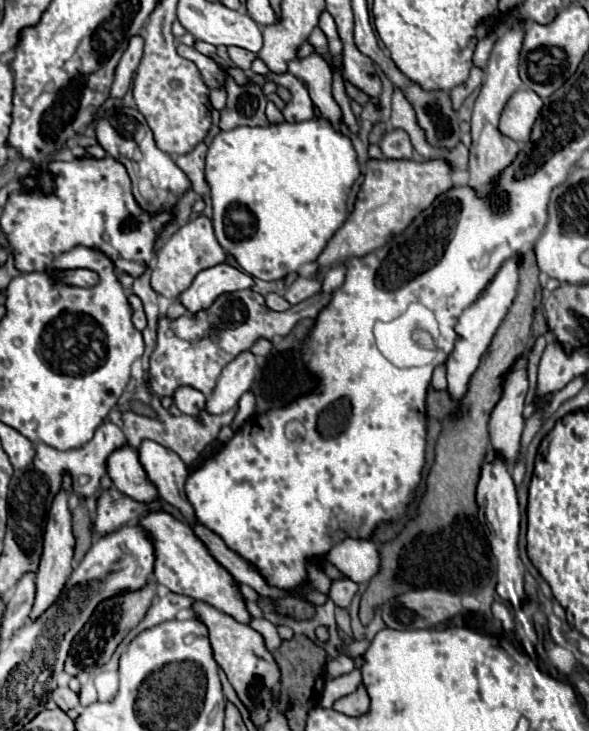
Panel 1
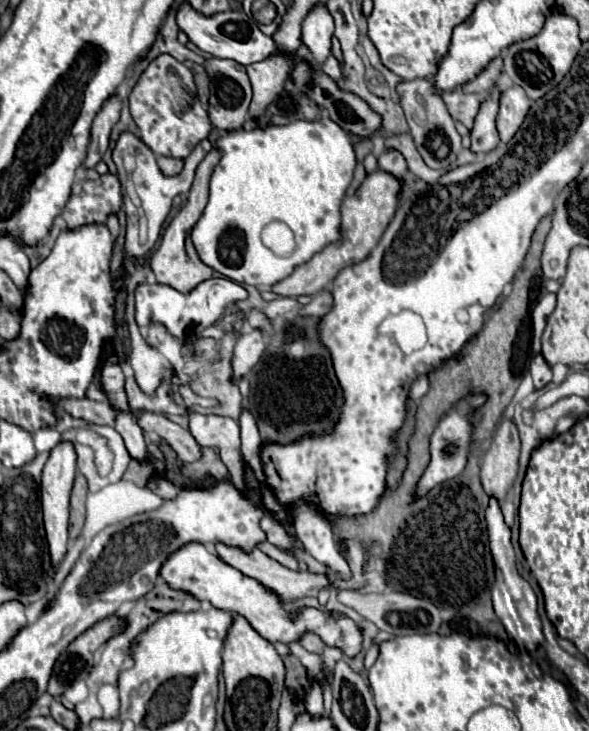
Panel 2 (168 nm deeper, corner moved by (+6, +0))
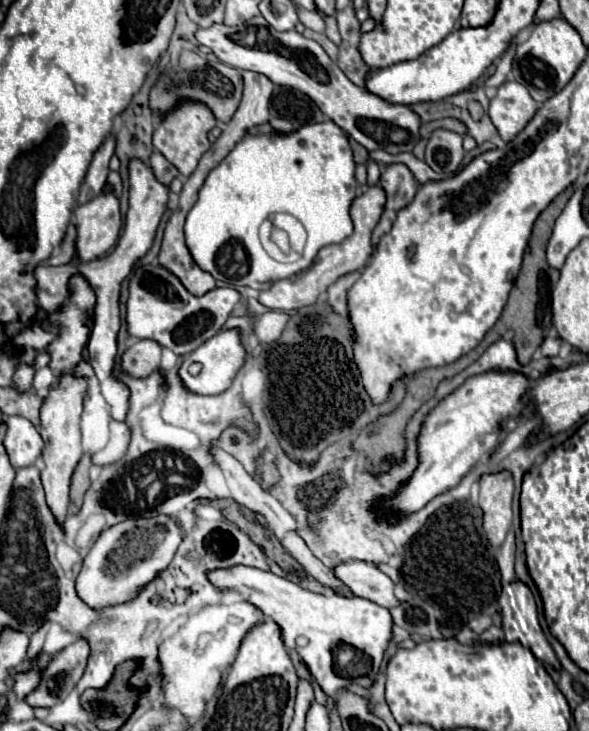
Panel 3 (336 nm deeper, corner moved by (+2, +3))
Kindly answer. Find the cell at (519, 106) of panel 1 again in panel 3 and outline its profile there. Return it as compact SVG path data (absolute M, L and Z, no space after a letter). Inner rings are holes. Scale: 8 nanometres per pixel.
M504 82L490 100L490 118L504 142L510 142L534 116L538 104L518 82Z

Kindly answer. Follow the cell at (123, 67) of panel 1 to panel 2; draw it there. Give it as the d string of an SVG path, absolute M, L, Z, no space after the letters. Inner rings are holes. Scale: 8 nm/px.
M112 95L104 103L104 109L94 119L94 125L92 125L92 141L90 141L88 157L86 157L86 163L84 163L86 169L94 169L96 163L102 161L102 155L106 153L108 143L110 143L112 127L118 123L118 119L120 119L120 99L116 95Z

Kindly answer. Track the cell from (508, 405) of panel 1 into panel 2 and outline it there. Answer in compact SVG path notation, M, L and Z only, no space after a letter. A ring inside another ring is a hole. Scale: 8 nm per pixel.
M512 419L498 423L494 443L488 449L480 467L480 481L484 493L488 497L494 497L498 503L502 503L512 489L518 473L518 455L520 437L516 425L512 423Z

